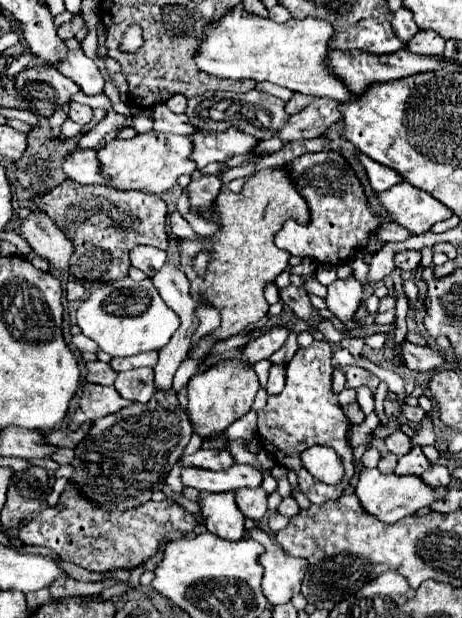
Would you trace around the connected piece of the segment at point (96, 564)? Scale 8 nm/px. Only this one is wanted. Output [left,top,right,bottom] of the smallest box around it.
[19,488,197,572]

